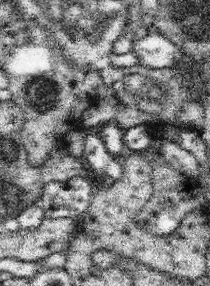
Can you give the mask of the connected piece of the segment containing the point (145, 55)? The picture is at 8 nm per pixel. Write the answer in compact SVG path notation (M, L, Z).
M152 24L145 36L134 38L132 48L138 54L139 68L149 67L168 70L183 62L184 51L174 42L171 42L162 32Z

